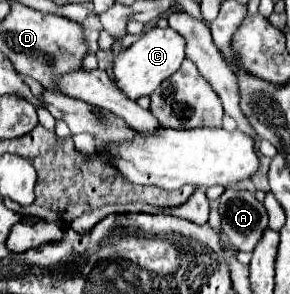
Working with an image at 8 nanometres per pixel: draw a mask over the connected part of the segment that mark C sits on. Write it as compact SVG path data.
M150 28L138 42L134 42L130 48L122 50L112 64L114 70L114 82L116 86L126 94L130 100L138 100L142 96L150 96L160 82L170 78L184 60L184 40L178 36L172 28Z

